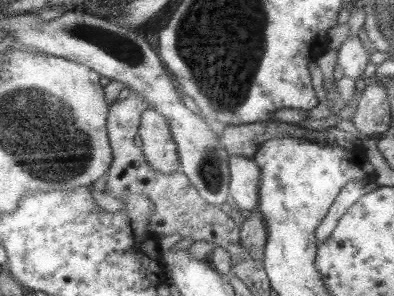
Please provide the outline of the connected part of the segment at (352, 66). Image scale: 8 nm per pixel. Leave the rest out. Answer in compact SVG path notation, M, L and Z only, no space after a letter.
M350 35L342 43L337 53L337 63L343 69L344 76L360 84L364 78L364 69L369 64L372 50L365 48L358 35Z

